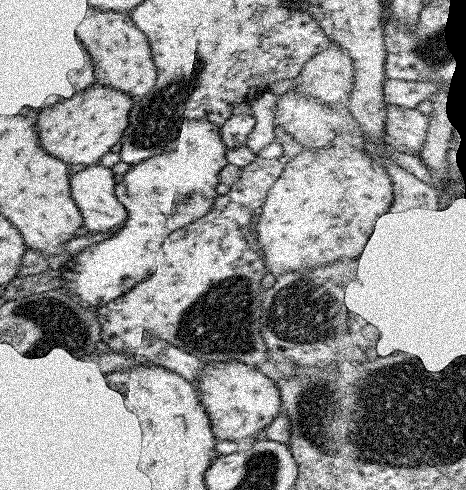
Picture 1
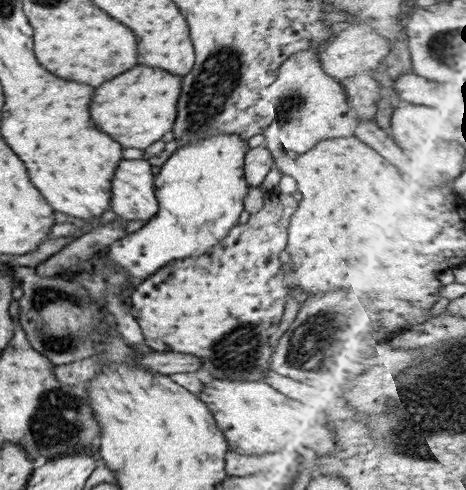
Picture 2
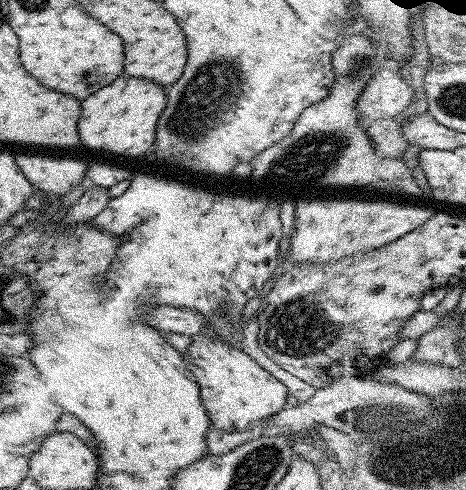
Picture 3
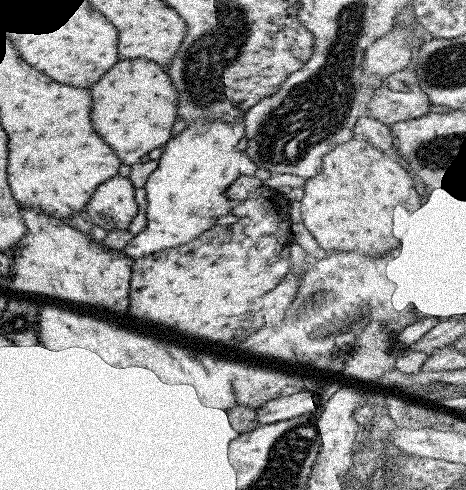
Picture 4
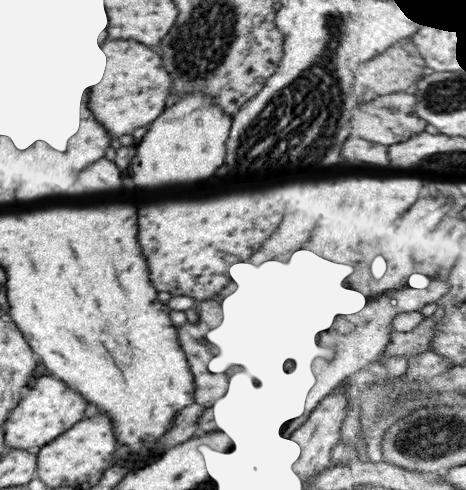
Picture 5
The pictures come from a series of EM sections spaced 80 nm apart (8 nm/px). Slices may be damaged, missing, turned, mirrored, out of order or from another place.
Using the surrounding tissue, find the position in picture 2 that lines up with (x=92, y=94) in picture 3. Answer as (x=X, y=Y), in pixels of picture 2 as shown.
(x=108, y=77)

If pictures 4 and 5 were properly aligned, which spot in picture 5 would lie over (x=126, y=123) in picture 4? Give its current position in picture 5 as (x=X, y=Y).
(x=113, y=107)

